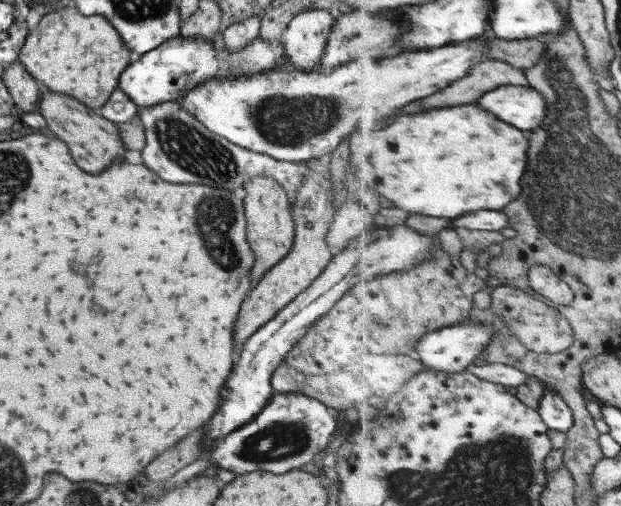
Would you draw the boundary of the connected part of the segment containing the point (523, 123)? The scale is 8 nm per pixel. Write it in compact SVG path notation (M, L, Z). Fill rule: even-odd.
M505 85L487 93L481 100L481 106L493 114L499 114L504 122L525 132L533 132L541 129L549 117L549 104L545 96L531 86Z

